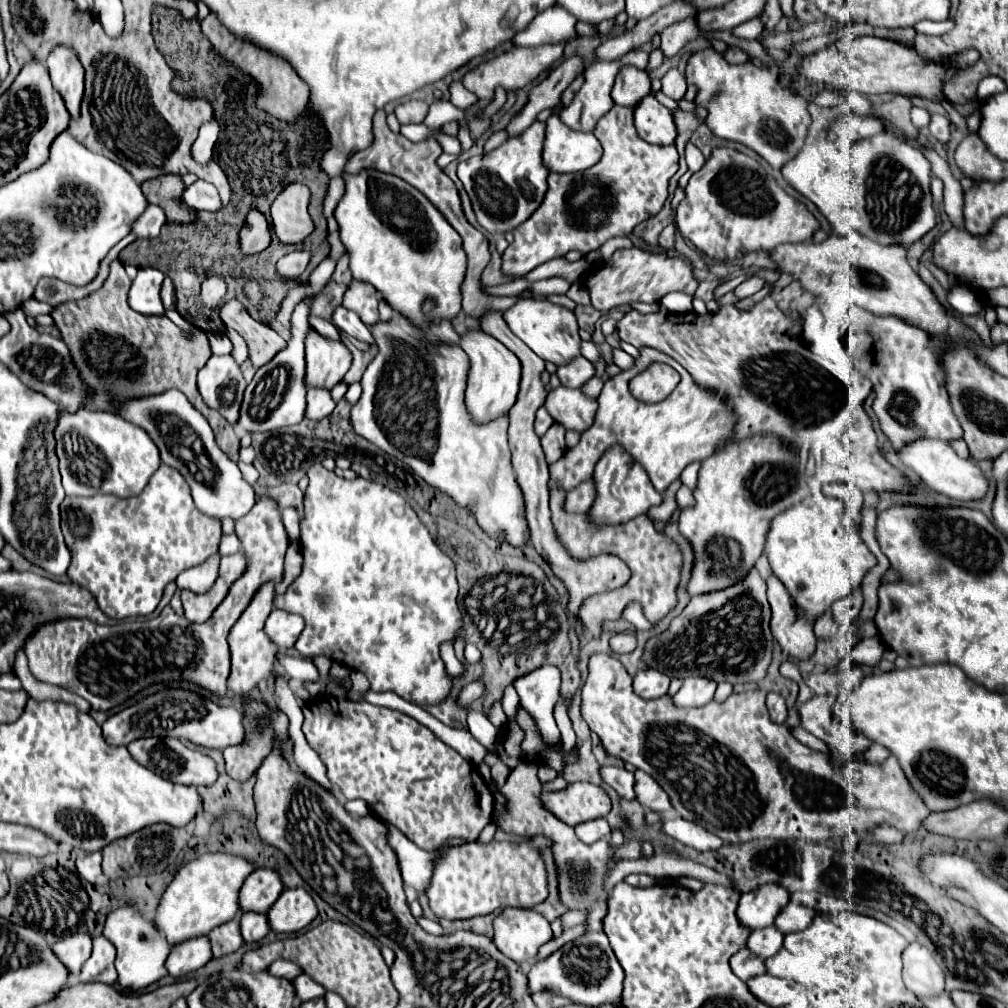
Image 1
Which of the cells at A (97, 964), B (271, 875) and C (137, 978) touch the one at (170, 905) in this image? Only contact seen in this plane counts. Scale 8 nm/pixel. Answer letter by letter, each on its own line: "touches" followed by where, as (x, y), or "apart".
A: apart
B: touches (241, 888)
C: touches (162, 932)

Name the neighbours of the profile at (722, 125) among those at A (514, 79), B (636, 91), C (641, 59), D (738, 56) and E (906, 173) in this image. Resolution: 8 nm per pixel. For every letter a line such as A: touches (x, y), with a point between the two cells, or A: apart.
A: apart
B: apart
C: apart
D: touches (732, 63)
E: touches (793, 157)

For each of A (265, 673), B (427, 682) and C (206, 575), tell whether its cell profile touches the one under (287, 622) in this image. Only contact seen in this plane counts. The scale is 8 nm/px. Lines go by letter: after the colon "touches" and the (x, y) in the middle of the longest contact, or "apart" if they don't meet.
A: touches (267, 635)
B: touches (296, 614)
C: apart

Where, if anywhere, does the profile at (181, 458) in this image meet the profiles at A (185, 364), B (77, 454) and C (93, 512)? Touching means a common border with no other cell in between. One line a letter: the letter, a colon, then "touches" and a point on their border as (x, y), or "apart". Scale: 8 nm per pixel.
A: touches (195, 409)
B: touches (143, 429)
C: touches (190, 491)

